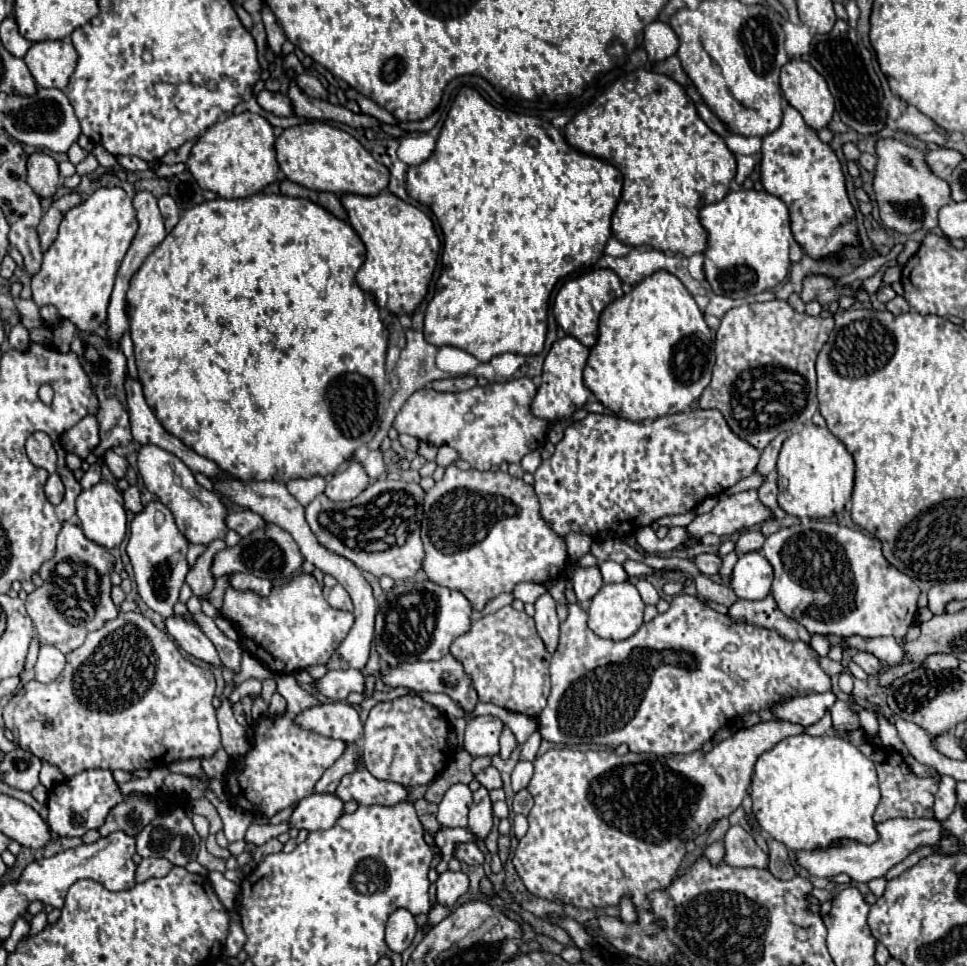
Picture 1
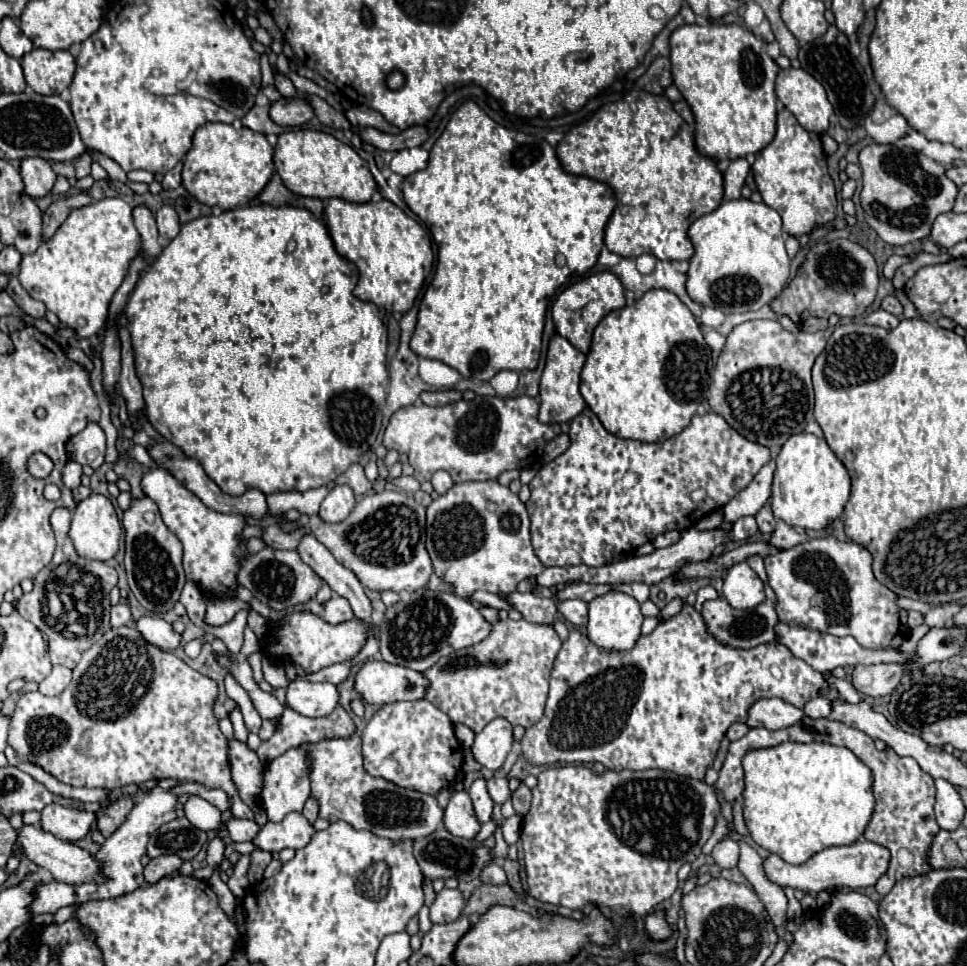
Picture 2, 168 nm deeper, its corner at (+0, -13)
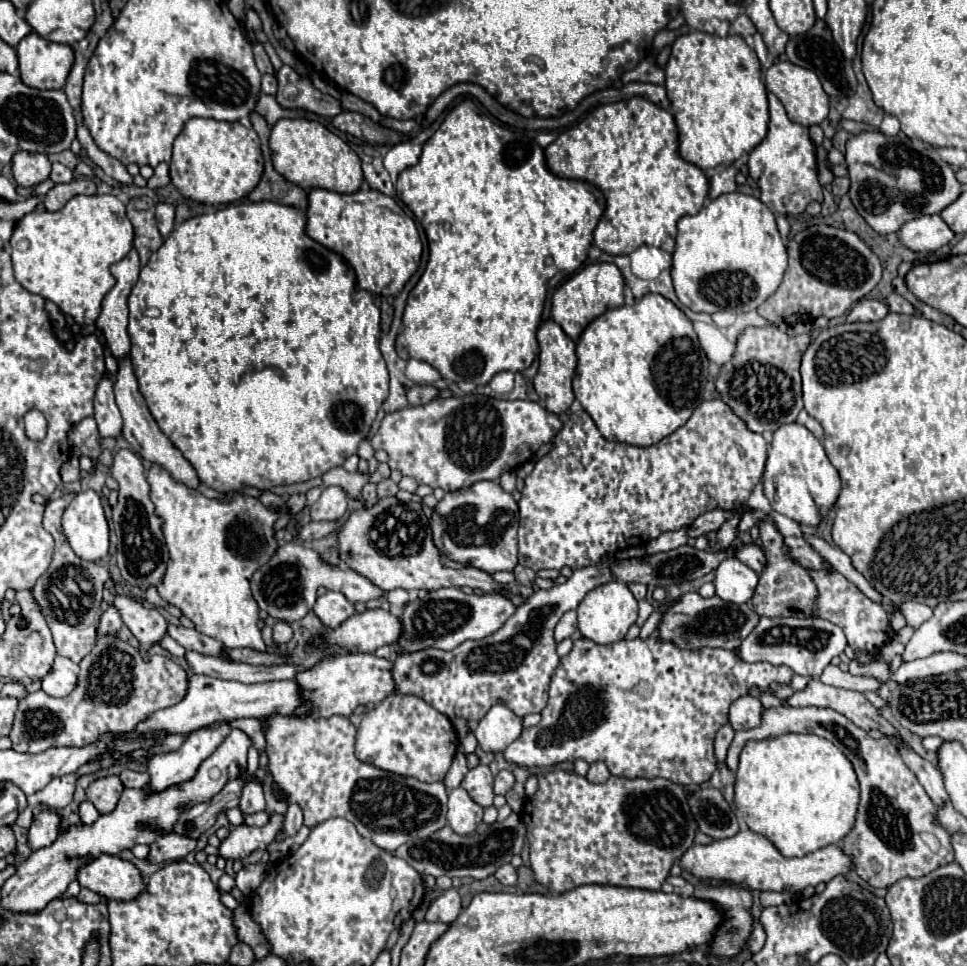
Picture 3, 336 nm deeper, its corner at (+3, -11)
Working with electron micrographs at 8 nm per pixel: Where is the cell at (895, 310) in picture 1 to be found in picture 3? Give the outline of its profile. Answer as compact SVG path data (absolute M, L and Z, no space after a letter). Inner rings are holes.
M860 299L846 315L846 323L854 321L880 321L888 315L888 307L876 299Z

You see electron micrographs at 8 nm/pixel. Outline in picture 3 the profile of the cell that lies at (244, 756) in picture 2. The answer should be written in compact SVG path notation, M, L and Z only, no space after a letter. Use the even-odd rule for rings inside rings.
M248 781L244 785L244 791L242 791L242 797L240 797L240 809L244 815L250 815L250 813L258 813L258 811L264 811L266 807L266 801L264 801L264 793L262 793L262 787L254 781Z

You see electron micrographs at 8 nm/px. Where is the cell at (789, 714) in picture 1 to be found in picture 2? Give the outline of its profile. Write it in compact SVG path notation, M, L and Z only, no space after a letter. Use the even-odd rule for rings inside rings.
M759 699L749 709L749 727L765 727L765 729L785 729L797 725L805 713L783 699Z

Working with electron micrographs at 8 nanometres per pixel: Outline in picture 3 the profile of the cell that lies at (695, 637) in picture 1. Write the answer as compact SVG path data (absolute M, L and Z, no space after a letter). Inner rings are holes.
M656 631L646 641L642 641L642 639L632 639L632 641L622 639L622 641L610 643L610 645L598 645L598 643L586 639L586 637L580 637L580 639L574 641L572 651L566 657L562 657L560 667L554 671L554 677L552 677L552 683L550 683L550 699L548 699L546 707L542 709L542 721L536 727L526 729L520 739L516 739L512 745L508 745L504 749L504 759L510 761L510 763L516 763L516 765L522 765L522 767L552 767L556 763L574 761L574 759L584 759L588 763L602 761L602 763L608 765L610 773L618 775L618 777L628 777L628 779L634 779L634 777L646 777L646 779L664 777L664 779L680 783L684 787L694 785L694 783L698 785L698 783L708 781L710 775L716 769L714 735L716 735L716 731L722 725L728 723L728 707L730 707L730 703L736 701L742 695L748 695L748 689L752 689L752 687L760 687L762 691L768 691L768 685L774 683L774 681L790 683L792 675L794 673L788 667L784 667L784 665L782 667L774 667L770 663L744 663L744 661L740 661L736 657L736 653L726 651L726 649L702 647L698 651L684 651L684 649L678 649L676 645L672 645L672 643L660 643Z

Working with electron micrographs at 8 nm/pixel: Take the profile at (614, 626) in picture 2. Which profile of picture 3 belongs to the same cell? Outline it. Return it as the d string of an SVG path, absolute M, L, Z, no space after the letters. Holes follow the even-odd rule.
M610 581L606 585L592 589L590 593L586 593L586 597L580 601L576 613L578 613L580 633L586 639L592 639L594 643L608 645L608 643L616 643L620 639L624 639L626 631L630 629L630 625L634 625L634 621L638 617L638 603L626 583Z

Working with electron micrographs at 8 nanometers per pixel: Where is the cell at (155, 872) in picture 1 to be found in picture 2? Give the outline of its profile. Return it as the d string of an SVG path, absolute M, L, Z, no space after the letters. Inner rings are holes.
M163 855L157 859L151 859L149 865L145 867L145 881L147 883L157 883L163 877L175 873L181 867L181 859L177 855Z

